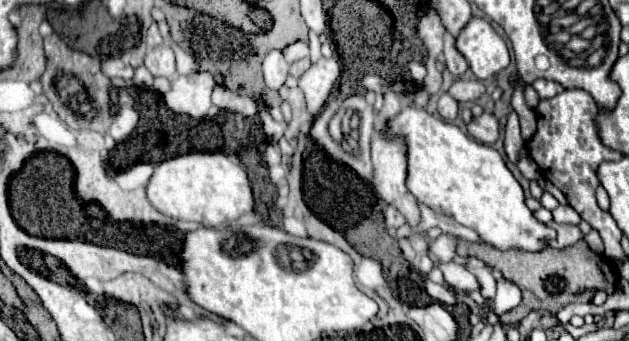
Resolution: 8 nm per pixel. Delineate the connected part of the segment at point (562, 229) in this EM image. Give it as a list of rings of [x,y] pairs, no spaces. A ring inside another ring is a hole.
[[[550,221],[548,227],[556,229],[556,233],[558,233],[556,239],[550,241],[550,247],[554,247],[554,249],[570,247],[570,245],[574,245],[576,241],[580,241],[580,239],[584,237],[578,225],[568,225],[568,223],[556,223],[556,221]]]

